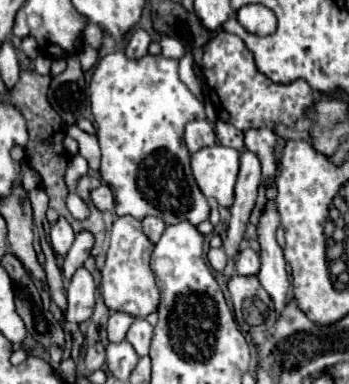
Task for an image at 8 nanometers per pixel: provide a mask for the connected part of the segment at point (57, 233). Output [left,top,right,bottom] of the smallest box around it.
[49,218,75,256]

